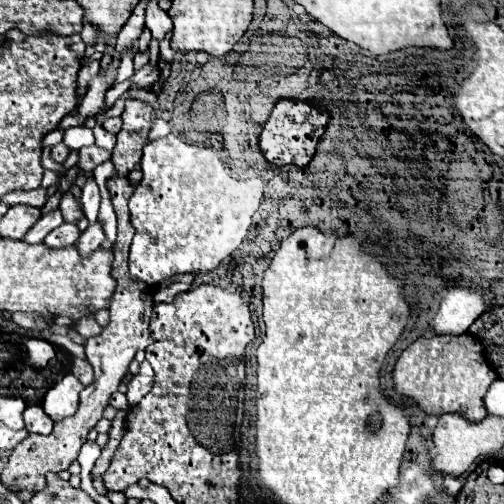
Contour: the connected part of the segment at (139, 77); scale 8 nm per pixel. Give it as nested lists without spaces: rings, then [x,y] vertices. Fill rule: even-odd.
[[[146,64],[140,72],[136,72],[132,76],[132,84],[144,88],[148,84],[154,84],[158,78],[160,78],[160,68],[158,66],[152,66],[152,64]]]

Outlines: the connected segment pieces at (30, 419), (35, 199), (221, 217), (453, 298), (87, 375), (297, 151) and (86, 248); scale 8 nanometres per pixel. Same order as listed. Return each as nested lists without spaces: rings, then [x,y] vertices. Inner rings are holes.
[[[28,406],[24,410],[24,422],[26,422],[26,430],[34,434],[50,434],[54,426],[54,422],[40,406]]]
[[[36,188],[28,192],[16,192],[16,194],[6,194],[2,202],[14,206],[14,204],[32,204],[34,208],[42,208],[46,204],[46,188]]]
[[[174,134],[148,142],[144,146],[144,158],[140,166],[144,178],[128,202],[131,223],[136,228],[134,252],[130,252],[130,276],[134,280],[156,286],[176,274],[214,270],[224,258],[238,250],[250,228],[248,216],[252,216],[260,206],[258,178],[234,176],[230,170],[226,170],[224,162],[214,150],[186,144]]]
[[[482,286],[450,288],[434,318],[434,332],[452,336],[468,332],[472,322],[488,308],[484,292]]]
[[[74,358],[74,364],[72,364],[72,374],[76,374],[76,378],[78,378],[84,386],[92,384],[92,380],[94,380],[94,370],[92,370],[92,366],[90,366],[90,362],[88,362],[88,360]]]
[[[290,98],[280,100],[274,106],[268,122],[264,124],[264,130],[260,136],[260,150],[262,150],[264,158],[276,166],[286,166],[286,164],[306,166],[312,160],[312,156],[316,152],[316,144],[322,138],[328,122],[330,122],[328,118],[330,118],[330,114],[324,108],[314,106],[310,102],[290,100]]]
[[[96,220],[94,224],[90,224],[90,226],[82,232],[82,236],[78,238],[76,246],[78,246],[78,250],[80,250],[82,256],[88,256],[88,254],[92,254],[92,250],[96,250],[96,248],[102,244],[104,238],[106,238],[106,236],[104,236],[104,230],[102,230],[102,224]]]

